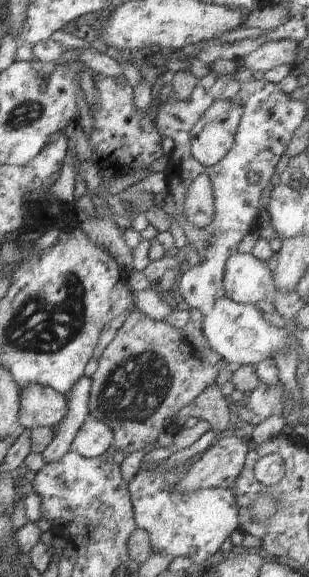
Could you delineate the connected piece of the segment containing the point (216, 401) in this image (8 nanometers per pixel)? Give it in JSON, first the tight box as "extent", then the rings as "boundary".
{"extent":[175,383,233,434],"boundary":[[[213,383],[206,386],[197,398],[188,402],[177,414],[175,422],[181,423],[190,416],[197,416],[199,419],[207,420],[211,429],[217,430],[221,434],[233,431],[233,426],[229,420],[227,411],[229,399],[221,393],[222,388]]]}

